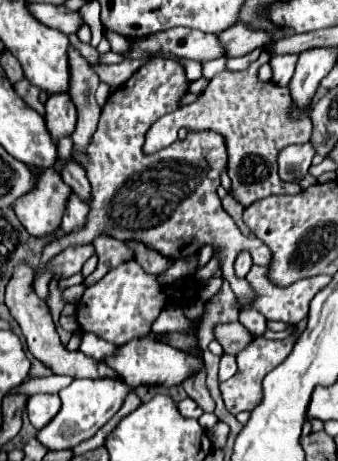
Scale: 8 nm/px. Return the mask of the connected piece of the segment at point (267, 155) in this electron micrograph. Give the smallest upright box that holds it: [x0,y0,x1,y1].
[144,63,312,207]

